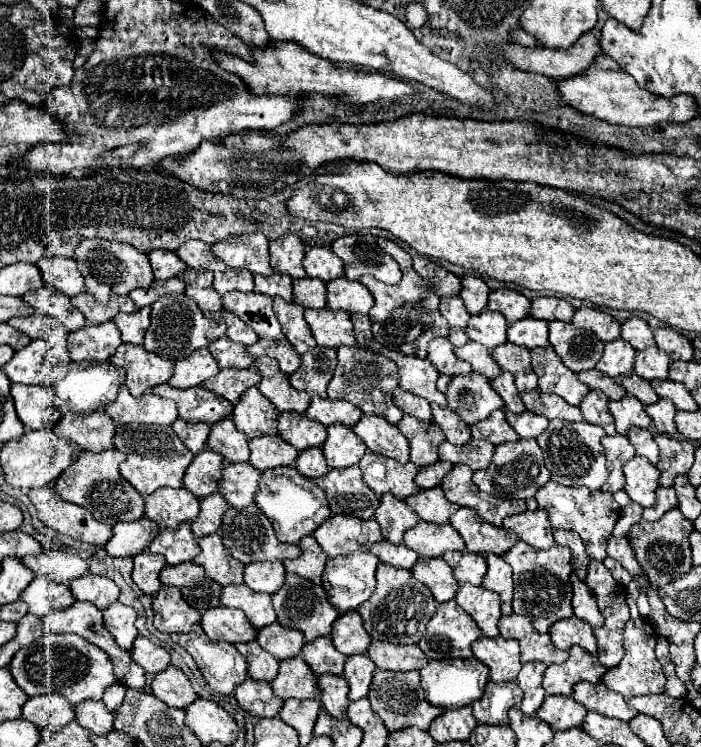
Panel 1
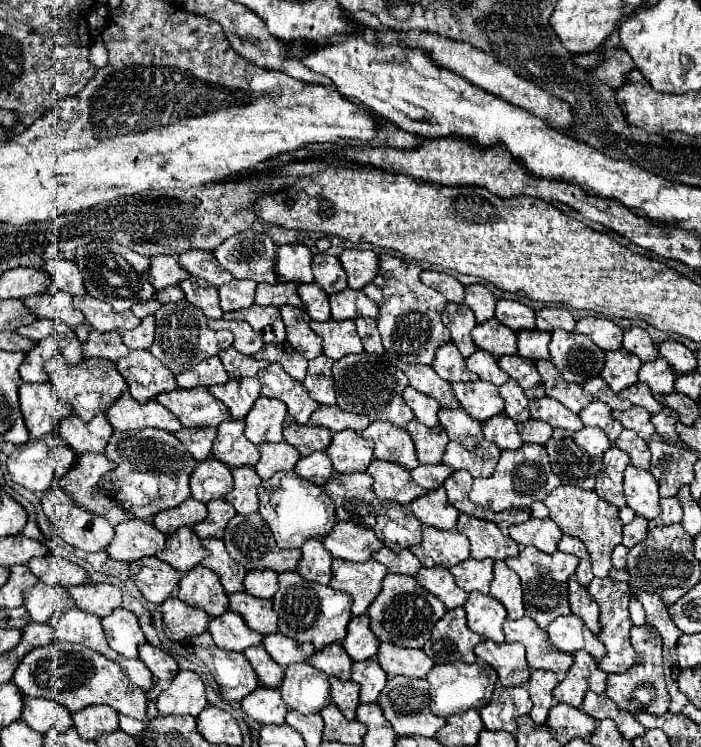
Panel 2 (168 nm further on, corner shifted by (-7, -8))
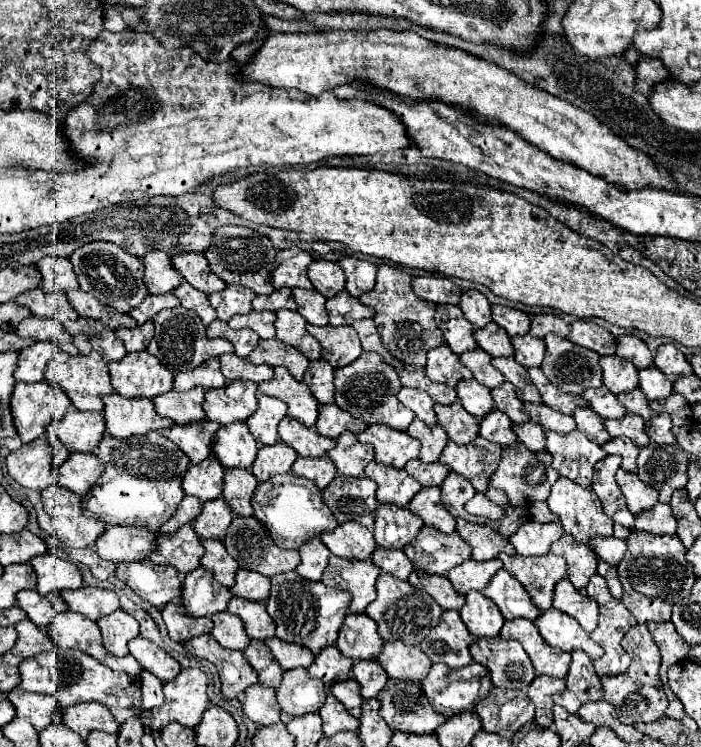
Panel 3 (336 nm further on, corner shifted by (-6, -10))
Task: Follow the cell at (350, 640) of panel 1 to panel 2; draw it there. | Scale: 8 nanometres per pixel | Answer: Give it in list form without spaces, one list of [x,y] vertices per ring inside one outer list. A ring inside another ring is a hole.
[[[367,614],[351,618],[349,628],[347,628],[347,636],[343,640],[343,648],[347,650],[347,654],[355,662],[369,660],[377,654],[379,640],[375,638],[375,634],[369,628],[369,616]]]

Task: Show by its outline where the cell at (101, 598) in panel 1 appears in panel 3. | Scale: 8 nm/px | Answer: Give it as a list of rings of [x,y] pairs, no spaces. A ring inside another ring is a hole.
[[[80,586],[76,590],[62,590],[60,596],[64,598],[64,602],[72,612],[80,612],[92,620],[112,614],[114,610],[120,608],[116,592],[104,590],[104,588]]]

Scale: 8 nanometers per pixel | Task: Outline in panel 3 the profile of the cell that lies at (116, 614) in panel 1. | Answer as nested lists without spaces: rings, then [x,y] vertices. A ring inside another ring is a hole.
[[[116,610],[108,616],[98,618],[96,624],[100,626],[104,648],[114,656],[126,656],[128,640],[138,636],[138,622],[124,610]]]

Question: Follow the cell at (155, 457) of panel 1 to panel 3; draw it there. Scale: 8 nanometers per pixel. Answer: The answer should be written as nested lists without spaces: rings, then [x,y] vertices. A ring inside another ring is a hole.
[[[106,432],[98,444],[96,456],[104,464],[104,474],[92,486],[90,496],[84,496],[84,514],[106,524],[142,526],[158,532],[184,498],[182,478],[188,468],[186,454],[160,432],[130,438],[112,438]]]

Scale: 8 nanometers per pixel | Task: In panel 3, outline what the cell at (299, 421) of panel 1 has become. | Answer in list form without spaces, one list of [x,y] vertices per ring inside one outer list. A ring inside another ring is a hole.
[[[288,416],[282,418],[282,422],[278,426],[278,436],[282,442],[292,446],[298,452],[298,456],[306,456],[306,458],[324,456],[330,448],[336,446],[336,442],[332,438],[320,436],[314,428],[308,428]]]

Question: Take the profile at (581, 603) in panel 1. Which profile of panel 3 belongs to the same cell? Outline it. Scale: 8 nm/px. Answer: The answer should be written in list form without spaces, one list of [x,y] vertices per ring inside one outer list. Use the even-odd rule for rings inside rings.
[[[568,578],[560,580],[554,586],[552,606],[556,610],[562,610],[562,612],[574,616],[586,632],[592,632],[598,624],[598,604],[594,600],[590,600],[582,590],[576,590]]]

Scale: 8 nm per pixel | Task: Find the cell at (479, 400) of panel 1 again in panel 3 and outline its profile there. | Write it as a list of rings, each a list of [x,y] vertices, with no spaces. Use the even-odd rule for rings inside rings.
[[[474,378],[458,382],[456,384],[456,392],[458,392],[458,398],[460,398],[462,406],[466,408],[466,412],[470,412],[476,418],[486,416],[494,408],[494,402],[492,402],[492,396],[490,396],[490,388],[482,386]]]

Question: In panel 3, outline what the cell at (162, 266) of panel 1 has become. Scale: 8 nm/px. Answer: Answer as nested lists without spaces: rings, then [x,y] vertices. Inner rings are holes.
[[[152,250],[142,258],[144,264],[144,286],[150,294],[172,292],[180,282],[180,274],[172,268],[170,256],[160,250]]]

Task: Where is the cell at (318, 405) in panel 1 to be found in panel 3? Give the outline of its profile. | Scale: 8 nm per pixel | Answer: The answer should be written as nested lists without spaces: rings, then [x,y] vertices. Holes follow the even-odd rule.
[[[326,404],[326,406],[320,406],[318,420],[316,420],[314,428],[322,436],[336,438],[346,430],[350,430],[354,434],[360,434],[362,430],[368,428],[368,424],[362,422],[362,420],[356,420],[350,412],[338,408],[336,404]]]

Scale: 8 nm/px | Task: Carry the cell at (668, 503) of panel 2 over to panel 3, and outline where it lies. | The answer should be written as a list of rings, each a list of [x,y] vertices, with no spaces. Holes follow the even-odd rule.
[[[656,504],[654,508],[642,512],[636,516],[636,524],[634,524],[636,530],[642,530],[642,532],[648,532],[648,534],[658,534],[658,536],[664,536],[664,534],[676,534],[676,518],[670,510],[668,504]]]

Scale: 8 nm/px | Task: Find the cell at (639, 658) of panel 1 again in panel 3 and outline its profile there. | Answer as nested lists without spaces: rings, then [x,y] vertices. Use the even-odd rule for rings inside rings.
[[[636,624],[630,628],[624,638],[622,638],[622,648],[630,654],[632,664],[624,674],[618,676],[602,676],[602,686],[604,686],[604,700],[610,702],[622,724],[638,724],[638,722],[654,722],[660,716],[664,716],[664,710],[668,706],[658,668],[660,668],[660,652],[658,646],[648,632],[646,624]]]

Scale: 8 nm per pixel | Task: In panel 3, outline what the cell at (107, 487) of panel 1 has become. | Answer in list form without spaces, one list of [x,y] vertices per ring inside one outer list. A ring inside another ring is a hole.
[[[70,454],[54,473],[55,483],[84,496],[102,474],[102,462],[96,454]]]

